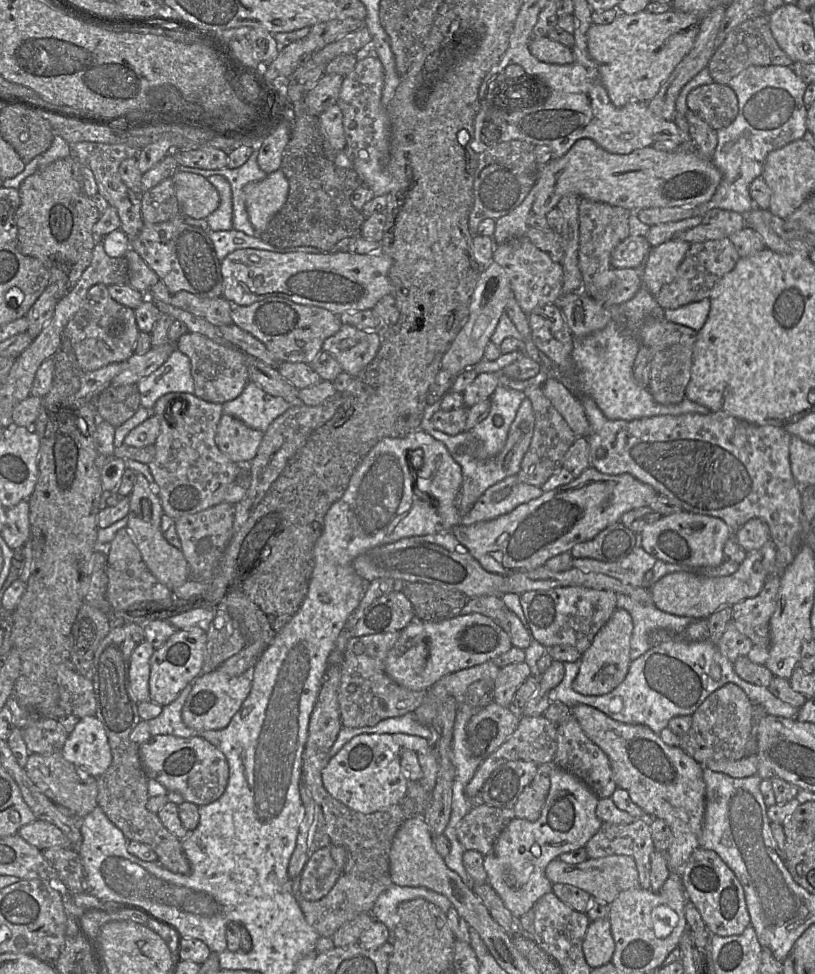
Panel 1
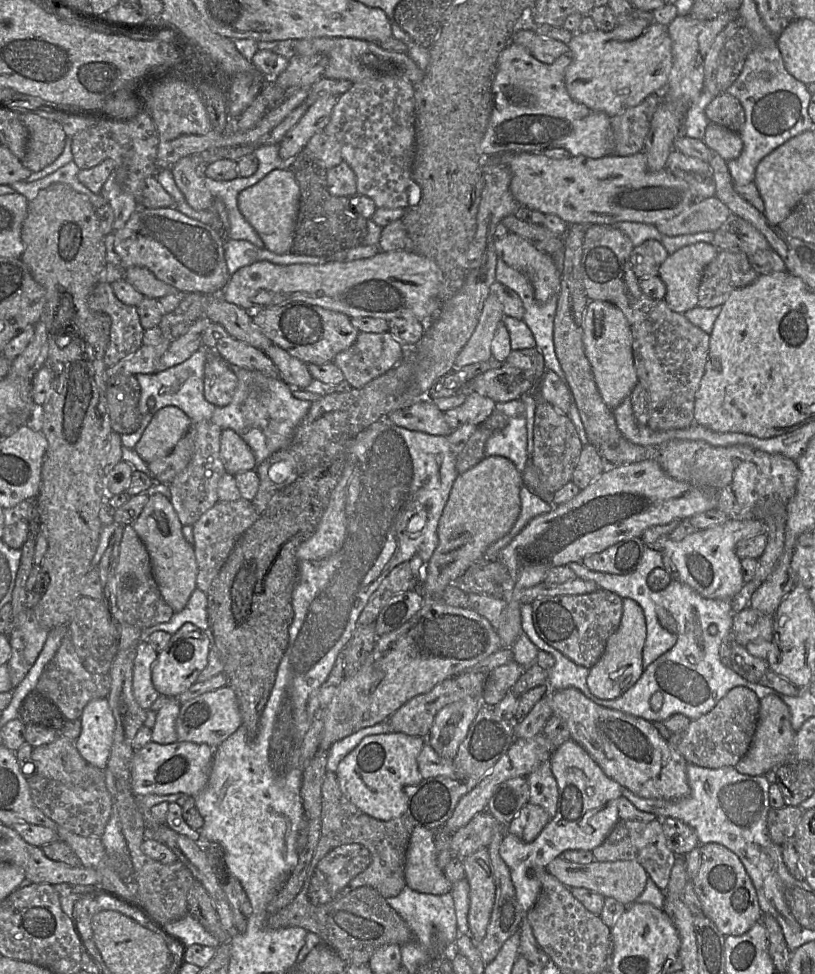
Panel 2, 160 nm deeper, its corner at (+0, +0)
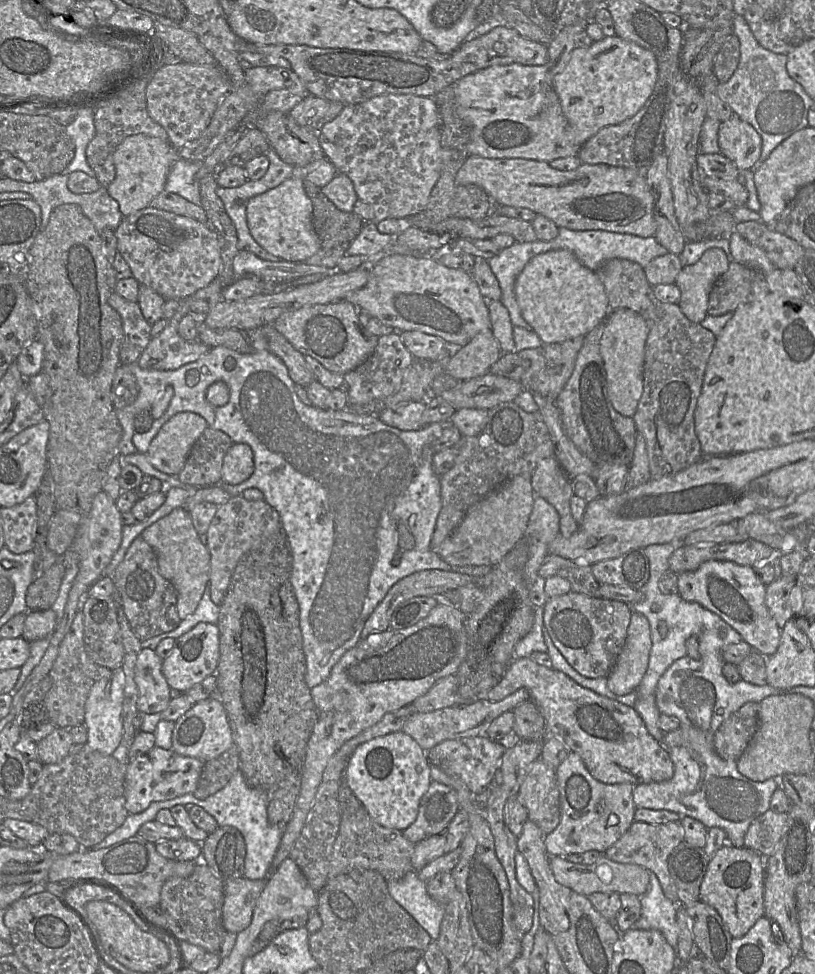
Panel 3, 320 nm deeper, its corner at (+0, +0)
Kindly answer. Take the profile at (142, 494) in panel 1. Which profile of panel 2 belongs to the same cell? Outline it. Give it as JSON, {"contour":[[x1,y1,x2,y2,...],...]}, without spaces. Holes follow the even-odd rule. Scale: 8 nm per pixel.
{"contour":[[160,493,149,495,145,507,132,527,147,548,152,574,161,595,174,613,182,611,197,588,198,566,194,547,184,538,183,525,170,500]]}

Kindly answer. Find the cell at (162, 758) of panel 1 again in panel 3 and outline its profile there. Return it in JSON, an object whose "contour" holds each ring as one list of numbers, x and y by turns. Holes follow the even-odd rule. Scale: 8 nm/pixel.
{"contour":[[155,746,149,752,127,764,125,777,126,809,130,814,141,813,152,802,173,799,192,793,198,786,204,761,182,756,172,749]]}

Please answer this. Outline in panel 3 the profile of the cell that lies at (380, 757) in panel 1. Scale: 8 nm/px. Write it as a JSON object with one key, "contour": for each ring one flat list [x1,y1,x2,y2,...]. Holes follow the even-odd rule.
{"contour":[[403,732,377,737,358,746,348,761,344,778,376,823,402,832,415,822,421,798,432,782,426,752]]}

